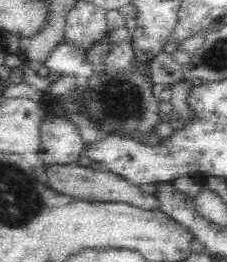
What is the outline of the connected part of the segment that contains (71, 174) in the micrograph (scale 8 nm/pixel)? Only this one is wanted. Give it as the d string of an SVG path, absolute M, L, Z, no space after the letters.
M75 163L72 165L47 165L46 174L49 177L49 185L57 192L68 194L84 201L125 202L143 210L160 208L159 199L155 195L142 192L137 187L137 184L111 171L95 170L89 166L80 166Z

